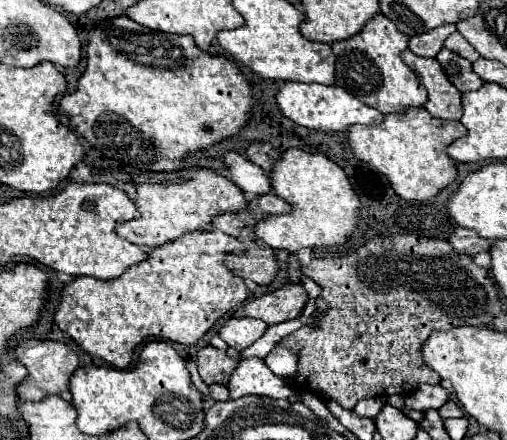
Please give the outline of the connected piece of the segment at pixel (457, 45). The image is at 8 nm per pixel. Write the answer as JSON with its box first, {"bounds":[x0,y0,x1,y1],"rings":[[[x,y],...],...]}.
{"bounds":[445,32,479,62],"rings":[[[453,32],[447,40],[445,40],[445,48],[449,48],[449,50],[453,50],[453,52],[457,52],[459,56],[463,56],[463,58],[467,58],[469,62],[477,62],[477,58],[479,58],[479,54],[477,54],[477,50],[459,34],[459,32]]]}

